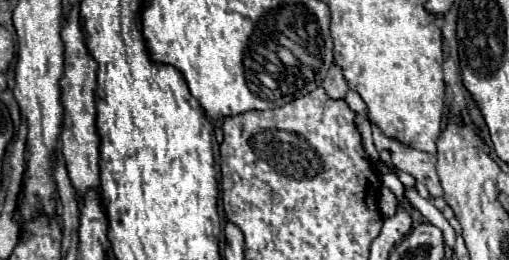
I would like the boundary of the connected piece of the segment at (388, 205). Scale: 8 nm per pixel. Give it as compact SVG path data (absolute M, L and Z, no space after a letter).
M381 188L379 190L379 200L377 200L379 212L383 214L383 218L391 218L397 210L397 200L393 196L393 192L389 188Z

